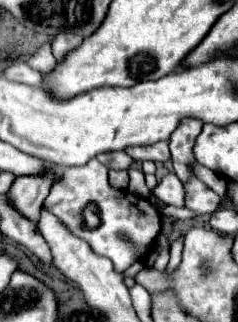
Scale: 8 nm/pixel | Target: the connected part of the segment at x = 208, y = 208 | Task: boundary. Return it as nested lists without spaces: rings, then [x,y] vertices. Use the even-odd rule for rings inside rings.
[[[196,177],[186,181],[184,189],[186,189],[186,207],[196,213],[214,213],[222,203],[222,197],[216,195],[212,189],[208,189]]]

